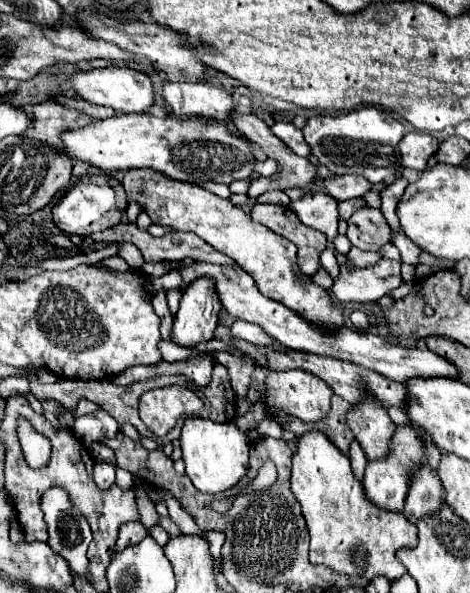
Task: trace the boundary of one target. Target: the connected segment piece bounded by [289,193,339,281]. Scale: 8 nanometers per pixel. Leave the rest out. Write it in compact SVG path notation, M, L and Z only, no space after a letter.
M307 193L303 199L291 201L289 207L297 213L297 217L305 225L325 233L327 247L321 253L321 259L333 261L333 263L325 265L325 269L329 271L331 279L335 281L337 275L339 275L339 265L335 261L335 245L333 245L333 239L337 237L337 221L339 221L337 201L331 195L325 195L325 193Z

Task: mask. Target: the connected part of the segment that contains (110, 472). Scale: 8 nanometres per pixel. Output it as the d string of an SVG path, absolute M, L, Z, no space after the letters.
M95 461L93 477L99 487L111 487L115 483L115 465L109 461Z

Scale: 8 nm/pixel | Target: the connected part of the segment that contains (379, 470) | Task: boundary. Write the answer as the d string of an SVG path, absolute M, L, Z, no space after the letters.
M397 425L395 433L391 437L391 445L385 457L369 461L365 475L363 475L363 487L375 505L389 509L389 511L401 511L405 507L405 499L411 487L411 477L415 475L417 469L427 465L427 455L425 455L425 431L419 429L417 425Z

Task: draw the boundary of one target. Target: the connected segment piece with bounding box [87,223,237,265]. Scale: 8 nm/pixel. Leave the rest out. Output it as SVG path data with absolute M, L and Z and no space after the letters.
M119 223L111 229L105 229L101 233L93 233L87 235L89 239L93 239L95 243L117 243L117 241L127 241L139 247L139 251L143 253L145 263L155 263L155 261L177 261L183 257L191 257L193 261L207 261L207 263L215 263L215 265L237 265L231 257L219 253L217 249L213 249L211 245L207 245L201 237L195 237L195 233L167 233L163 237L153 237L147 231L137 229L135 223Z

